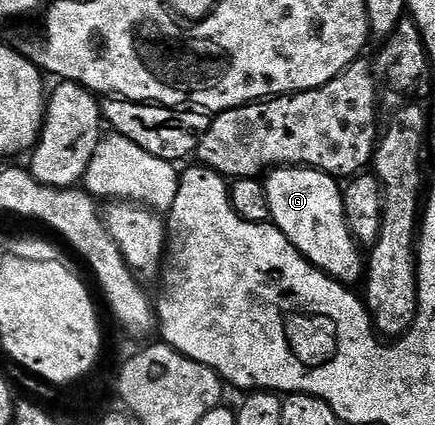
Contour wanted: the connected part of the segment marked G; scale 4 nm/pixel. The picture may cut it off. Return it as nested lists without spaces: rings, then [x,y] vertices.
[[[281,167],[271,170],[267,174],[264,186],[266,187],[266,195],[270,199],[271,224],[280,229],[282,235],[286,235],[286,239],[290,239],[290,243],[309,263],[327,273],[335,281],[349,287],[355,286],[355,281],[359,277],[361,280],[365,276],[366,257],[361,246],[356,244],[348,221],[344,217],[344,194],[341,182],[337,178],[307,167]]]

